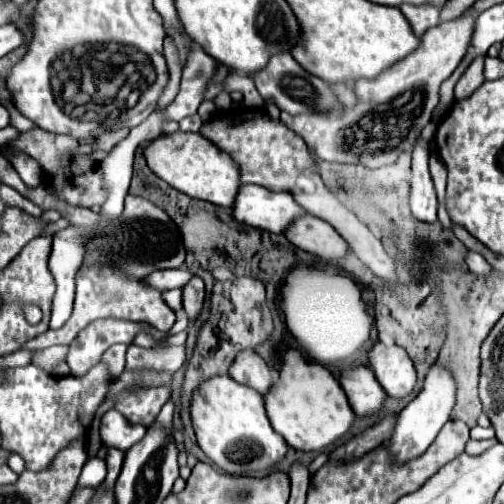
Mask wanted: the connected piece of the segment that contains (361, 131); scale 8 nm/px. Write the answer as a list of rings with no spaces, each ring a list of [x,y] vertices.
[[[465,13],[453,21],[431,27],[421,35],[419,47],[403,61],[397,61],[375,79],[355,79],[351,83],[357,97],[353,107],[293,117],[283,111],[281,121],[295,135],[303,137],[317,159],[329,163],[357,163],[361,155],[377,155],[393,149],[409,151],[417,143],[423,127],[431,121],[431,113],[439,101],[439,85],[461,63],[471,41],[475,19],[477,13]]]

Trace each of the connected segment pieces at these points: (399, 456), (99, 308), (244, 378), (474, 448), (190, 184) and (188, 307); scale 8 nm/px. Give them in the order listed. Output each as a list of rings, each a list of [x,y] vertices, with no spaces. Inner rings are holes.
[[[433,363],[425,375],[423,389],[417,393],[417,397],[399,413],[399,421],[395,425],[395,433],[389,441],[389,451],[397,463],[407,463],[409,459],[419,457],[437,437],[441,427],[449,421],[451,411],[455,407],[455,395],[457,395],[457,385],[453,379],[453,373],[441,365]]]
[[[81,267],[77,273],[77,293],[75,293],[75,303],[73,303],[73,313],[67,319],[67,323],[61,329],[47,329],[45,333],[27,341],[21,349],[37,351],[37,349],[45,349],[51,345],[69,345],[77,337],[77,333],[85,329],[91,321],[105,319],[105,317],[149,323],[163,333],[167,333],[175,323],[175,313],[161,299],[161,291],[145,285],[143,281],[127,279],[121,271],[111,269],[111,267]]]
[[[245,349],[241,353],[237,353],[237,359],[233,361],[233,365],[229,367],[229,375],[243,383],[253,387],[255,391],[259,391],[261,395],[271,387],[273,379],[269,373],[267,363],[253,351],[253,349]]]
[[[489,439],[489,441],[469,441],[467,443],[467,455],[481,455],[483,451],[487,451],[489,447],[493,447],[497,443],[497,439]]]
[[[163,133],[143,149],[143,155],[149,169],[177,191],[221,207],[231,207],[231,203],[235,201],[237,189],[241,185],[239,169],[225,151],[221,151],[201,133]]]
[[[191,277],[189,283],[181,291],[183,291],[183,309],[189,313],[191,319],[195,319],[203,307],[203,299],[205,299],[203,281],[199,277]]]

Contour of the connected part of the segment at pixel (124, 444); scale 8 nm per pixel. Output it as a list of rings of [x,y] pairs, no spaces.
[[[115,409],[107,411],[101,417],[101,441],[109,447],[117,447],[121,451],[127,451],[129,447],[139,443],[145,433],[147,433],[147,429],[143,425],[129,423]]]

